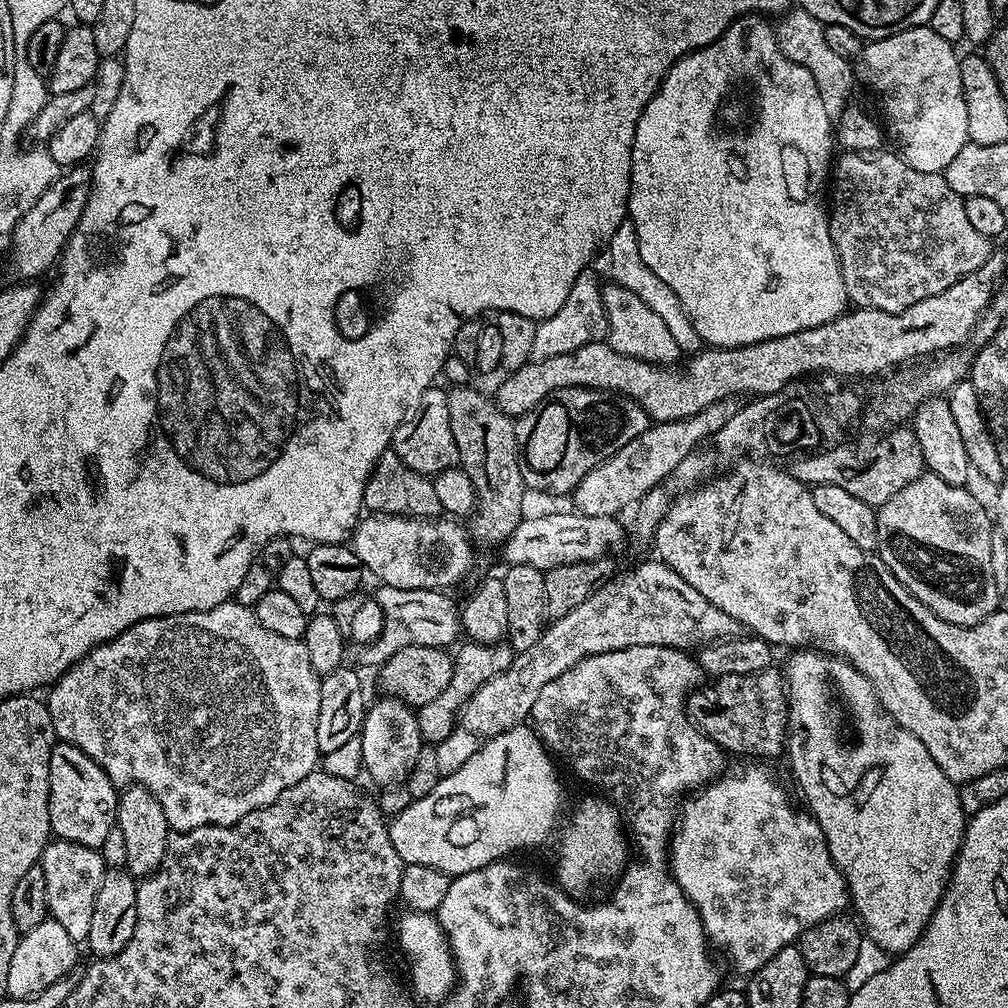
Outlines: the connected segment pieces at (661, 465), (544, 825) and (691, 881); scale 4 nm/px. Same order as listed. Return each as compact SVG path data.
M737 397L719 399L706 406L698 414L684 420L671 420L665 424L653 423L638 438L626 442L609 460L602 461L582 482L578 482L575 492L571 493L575 511L587 516L616 516L623 508L631 509L652 488L663 482L678 462L695 448L710 440L736 415L741 407Z
M531 727L511 728L502 734L485 739L481 743L480 749L459 770L441 775L438 786L434 786L434 790L430 794L426 794L426 798L413 800L412 804L406 806L401 813L391 817L388 824L388 833L390 834L390 842L394 842L394 850L398 850L400 858L405 864L430 866L434 870L446 873L450 878L455 878L468 874L470 871L478 871L490 863L507 857L509 855L507 852L516 852L519 848L542 847L555 834L556 827L560 824L560 811L564 808L564 788L560 785L560 780L556 777L555 770L552 769L552 762L554 763L553 757Z
M748 762L741 770L740 776L736 772L729 771L727 774L721 774L715 780L704 785L691 798L685 799L678 812L678 819L675 821L675 829L671 835L670 845L670 875L675 880L677 886L684 891L684 896L696 908L700 915L700 921L704 927L704 934L713 945L716 944L722 951L728 952L732 959L732 964L743 974L756 972L778 950L795 945L800 939L800 935L810 926L814 926L823 920L829 920L831 916L839 916L847 909L850 904L848 894L848 884L844 881L844 875L840 872L840 867L834 862L834 858L828 849L828 843L824 837L824 831L818 826L816 817L807 811L798 809L792 805L792 800L788 797L788 792L763 768L763 763Z

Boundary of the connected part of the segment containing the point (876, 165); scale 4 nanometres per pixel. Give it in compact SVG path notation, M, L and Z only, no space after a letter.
M845 151L843 155L844 157L841 160L839 157L835 161L830 172L828 225L830 226L830 238L834 242L834 250L840 259L840 269L846 286L846 294L855 307L877 308L883 312L901 312L910 306L914 306L914 302L922 302L922 298L934 298L934 294L942 294L942 290L954 286L954 282L958 282L966 274L978 270L982 266L982 262L986 262L986 258L990 255L989 237L978 234L978 230L974 230L974 226L970 226L970 222L966 218L964 197L954 190L950 190L950 182L946 182L943 174L914 170L914 166L910 166L896 154L893 154L893 156L876 156L880 154L867 156L859 152Z

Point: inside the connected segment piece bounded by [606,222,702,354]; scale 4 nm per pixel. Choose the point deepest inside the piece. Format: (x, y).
(628, 269)

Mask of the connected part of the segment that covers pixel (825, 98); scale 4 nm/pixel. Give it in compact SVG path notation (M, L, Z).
M796 6L779 17L780 25L775 25L776 41L780 53L810 70L814 74L814 82L818 86L818 94L822 94L822 106L826 106L826 114L830 117L839 117L845 108L849 107L848 95L852 92L853 65L846 58L842 58L826 42L824 25L814 14L805 12Z

